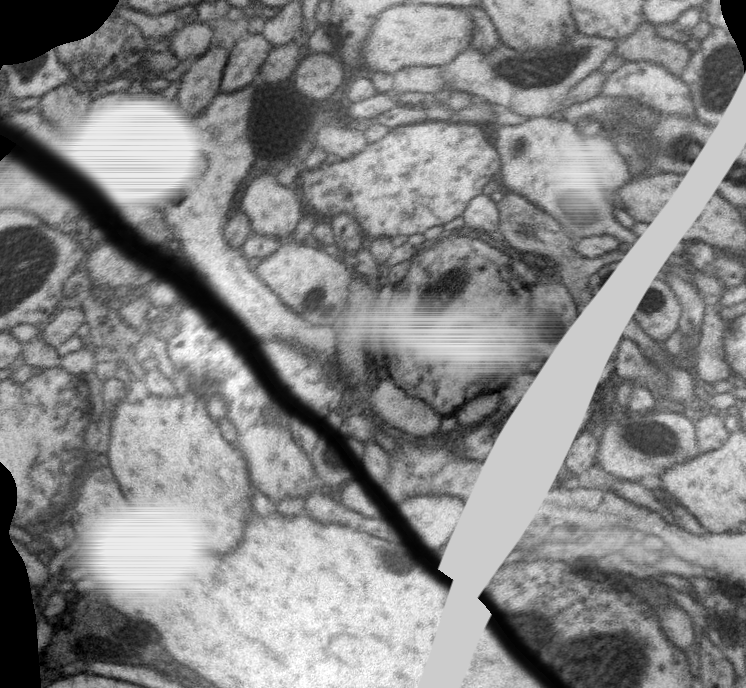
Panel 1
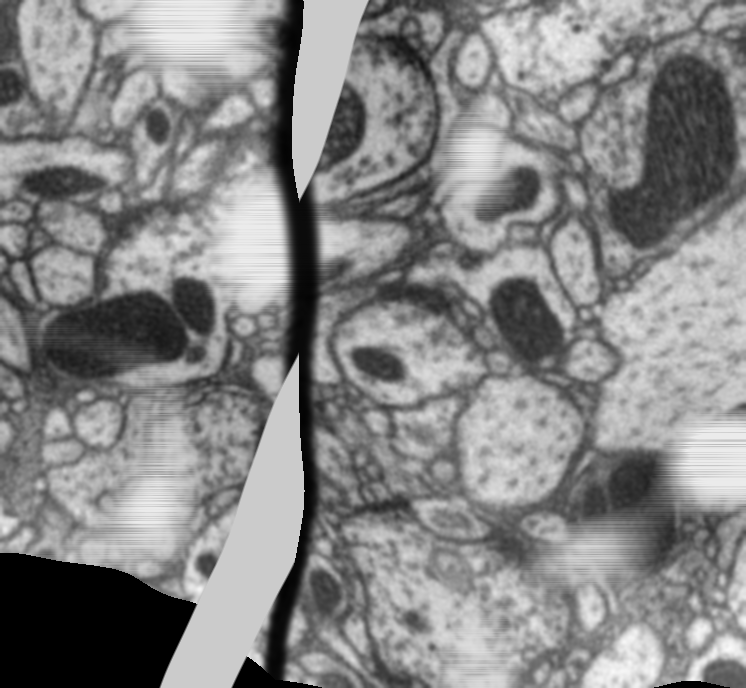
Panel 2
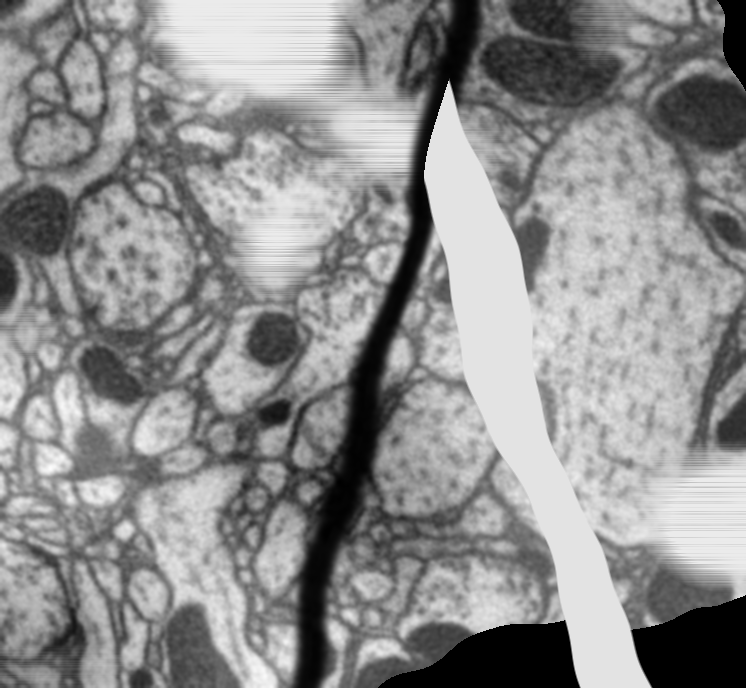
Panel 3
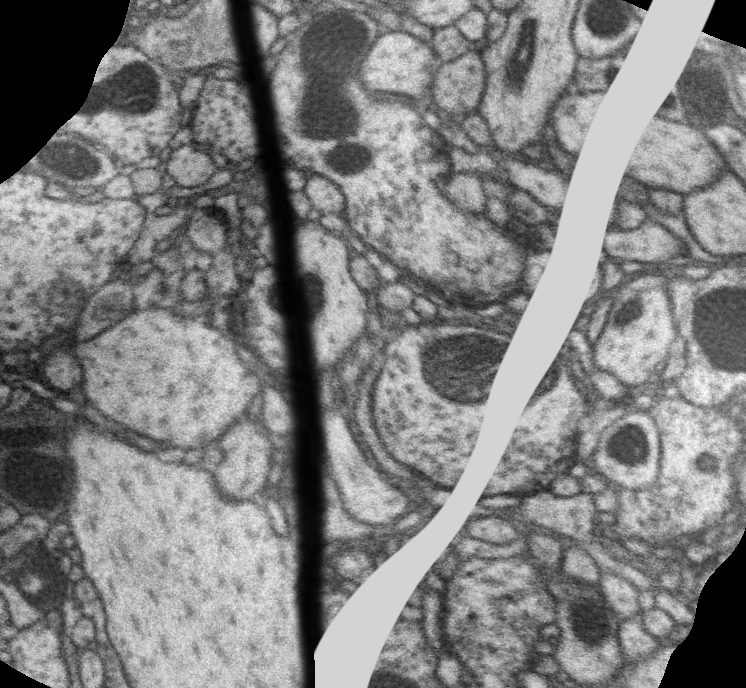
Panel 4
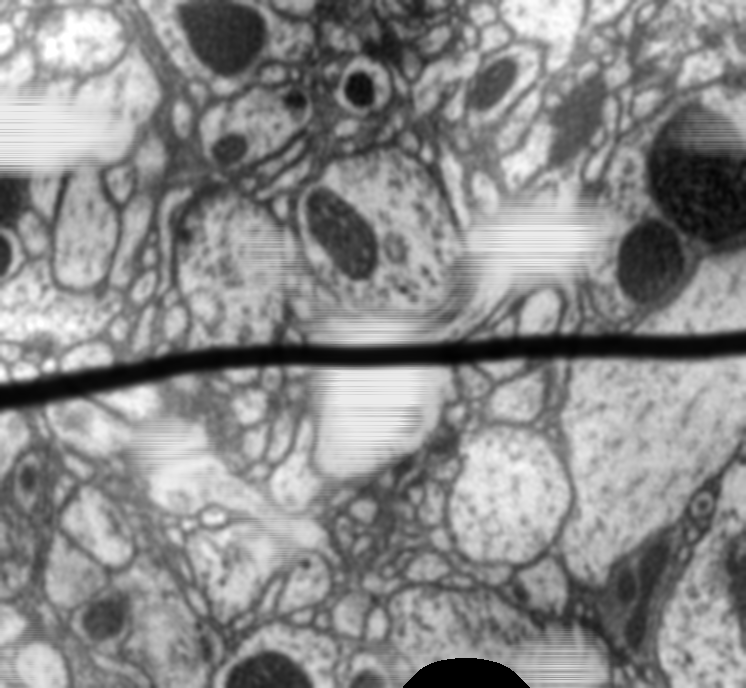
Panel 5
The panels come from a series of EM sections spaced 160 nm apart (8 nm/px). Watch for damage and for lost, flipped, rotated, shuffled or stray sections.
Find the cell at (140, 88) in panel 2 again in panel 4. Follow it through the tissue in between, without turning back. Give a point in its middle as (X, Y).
(554, 190)

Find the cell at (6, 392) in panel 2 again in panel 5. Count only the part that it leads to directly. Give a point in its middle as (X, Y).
(11, 437)

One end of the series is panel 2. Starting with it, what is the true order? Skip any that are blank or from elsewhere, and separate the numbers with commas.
2, 4, 5, 1, 3

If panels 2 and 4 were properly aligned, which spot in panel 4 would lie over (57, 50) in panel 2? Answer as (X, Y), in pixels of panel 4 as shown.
(686, 164)

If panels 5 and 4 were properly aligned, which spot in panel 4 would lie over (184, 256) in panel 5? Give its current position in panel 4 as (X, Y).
(516, 217)

